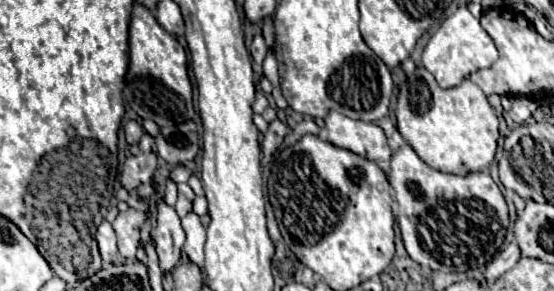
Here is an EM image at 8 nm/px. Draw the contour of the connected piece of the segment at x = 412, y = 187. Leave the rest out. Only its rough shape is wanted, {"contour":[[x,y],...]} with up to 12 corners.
{"contour":[[390,159],[416,263],[462,273],[500,249],[508,205],[486,171]]}

